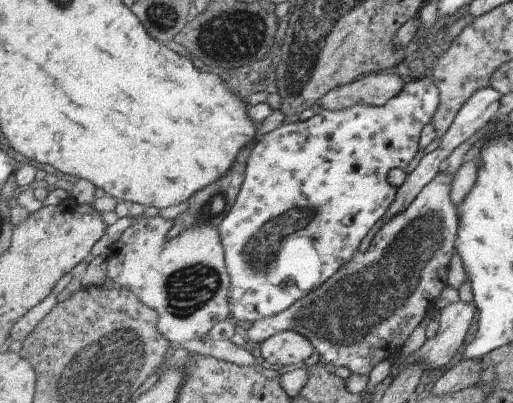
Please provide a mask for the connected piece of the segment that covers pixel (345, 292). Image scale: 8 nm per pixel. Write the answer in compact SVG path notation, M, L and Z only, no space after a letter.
M441 172L423 191L413 200L413 203L403 209L403 213L397 213L387 221L387 225L377 233L377 243L371 243L364 252L355 253L353 260L341 269L325 284L321 285L297 301L287 311L273 317L255 322L248 329L248 338L262 344L270 340L276 333L287 330L295 330L310 338L319 359L334 367L347 367L351 374L368 375L381 361L392 358L395 360L400 353L403 343L417 325L425 319L425 315L433 307L435 299L447 284L449 263L455 255L458 241L459 214L453 199L453 174Z

